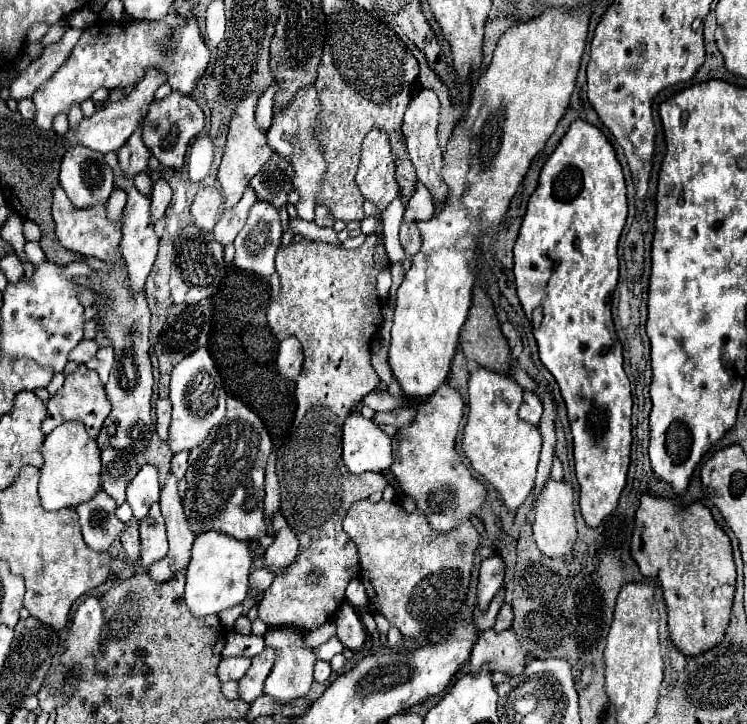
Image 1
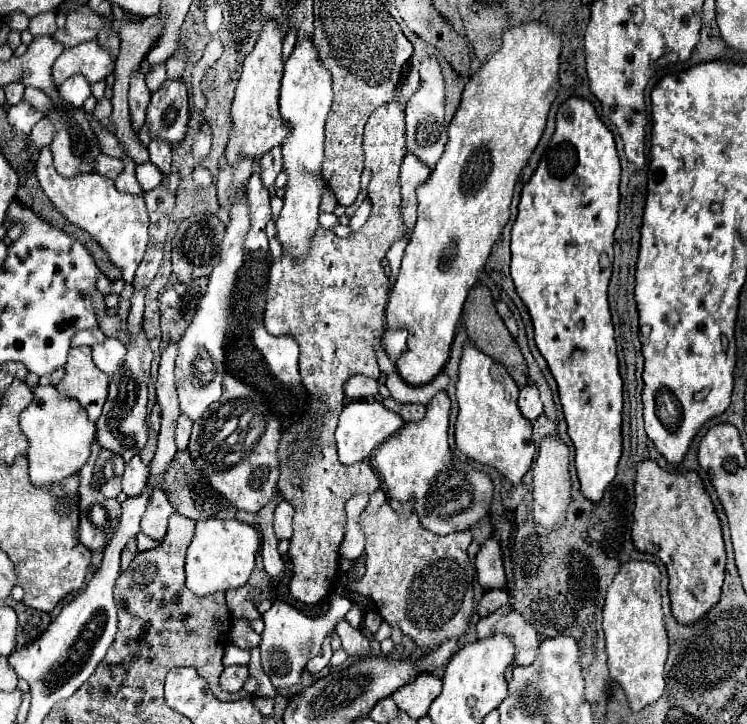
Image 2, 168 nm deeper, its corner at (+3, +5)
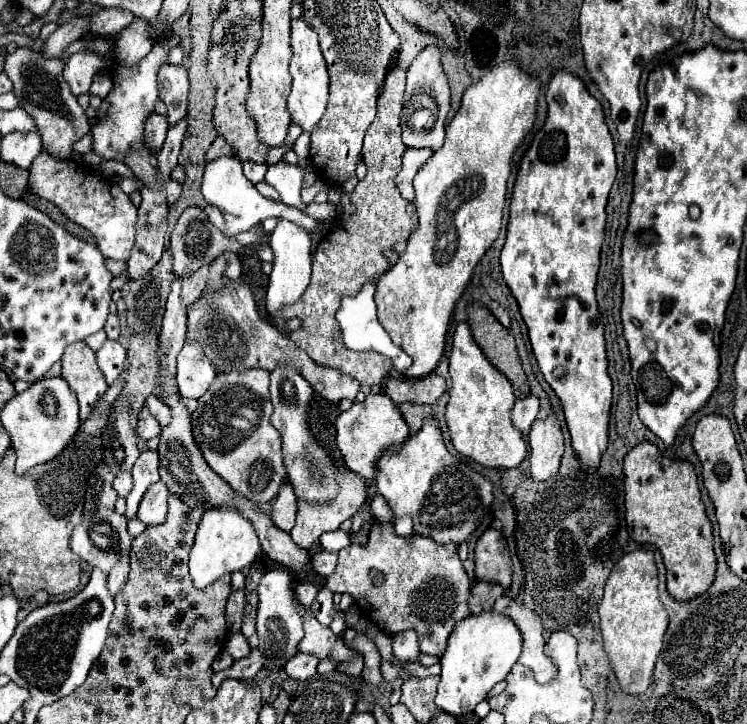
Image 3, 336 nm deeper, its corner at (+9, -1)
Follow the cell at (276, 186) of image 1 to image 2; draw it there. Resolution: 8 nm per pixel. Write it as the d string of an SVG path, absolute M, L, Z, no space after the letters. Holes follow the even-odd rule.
M280 145L274 147L270 153L266 153L266 157L262 157L260 161L260 177L266 189L270 189L276 181L276 177L282 171L282 153L280 153Z

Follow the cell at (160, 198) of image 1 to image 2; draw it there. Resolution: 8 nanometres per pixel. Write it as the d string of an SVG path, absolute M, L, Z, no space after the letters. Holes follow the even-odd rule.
M150 141L148 145L148 153L150 153L150 163L154 163L162 175L170 175L170 145L166 145L164 141Z

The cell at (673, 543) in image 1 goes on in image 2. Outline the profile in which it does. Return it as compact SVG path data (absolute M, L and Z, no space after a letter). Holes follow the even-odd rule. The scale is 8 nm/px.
M654 461L638 465L632 539L638 551L656 555L666 565L672 615L678 623L694 625L720 601L726 565L722 529L696 473L666 473Z

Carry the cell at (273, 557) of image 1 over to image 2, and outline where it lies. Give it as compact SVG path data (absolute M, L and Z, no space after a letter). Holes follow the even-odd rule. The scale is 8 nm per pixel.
M280 501L276 511L274 511L274 533L276 539L290 539L292 537L292 517L294 517L294 509L290 503Z

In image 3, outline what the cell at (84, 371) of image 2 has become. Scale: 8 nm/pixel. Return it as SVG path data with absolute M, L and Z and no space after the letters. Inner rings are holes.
M84 341L66 347L62 355L62 377L76 393L80 403L80 419L84 421L90 415L96 399L108 389L96 363L96 353Z

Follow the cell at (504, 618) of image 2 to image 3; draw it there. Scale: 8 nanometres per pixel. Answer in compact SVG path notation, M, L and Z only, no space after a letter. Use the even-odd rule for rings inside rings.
M506 595L498 597L494 607L496 607L496 611L504 611L504 615L512 617L512 621L516 625L520 625L520 633L524 639L520 663L534 671L538 683L550 683L556 675L556 663L548 661L548 657L544 653L546 639L544 639L544 627L542 627L540 615Z

